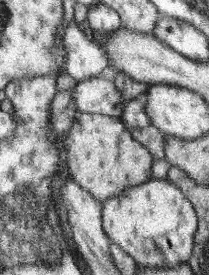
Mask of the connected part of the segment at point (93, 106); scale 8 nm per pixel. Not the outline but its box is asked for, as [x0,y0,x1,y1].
[72,76,127,117]

